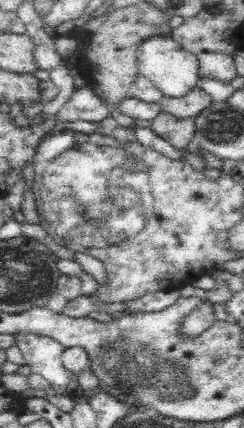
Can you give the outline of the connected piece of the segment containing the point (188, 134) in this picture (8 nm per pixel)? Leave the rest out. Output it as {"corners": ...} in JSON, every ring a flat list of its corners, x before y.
{"corners":[[161,112,150,121,150,128,163,140,167,140,173,148,179,150,185,149,192,142,196,131,195,121,194,117,181,119,167,112]]}

